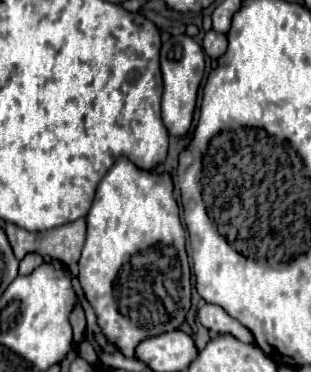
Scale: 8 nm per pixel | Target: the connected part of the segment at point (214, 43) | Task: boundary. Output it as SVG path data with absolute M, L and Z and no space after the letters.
M209 31L209 33L205 33L205 37L203 37L203 49L205 49L205 53L207 53L209 57L217 59L217 57L223 55L225 49L227 49L227 37L225 37L223 33Z

